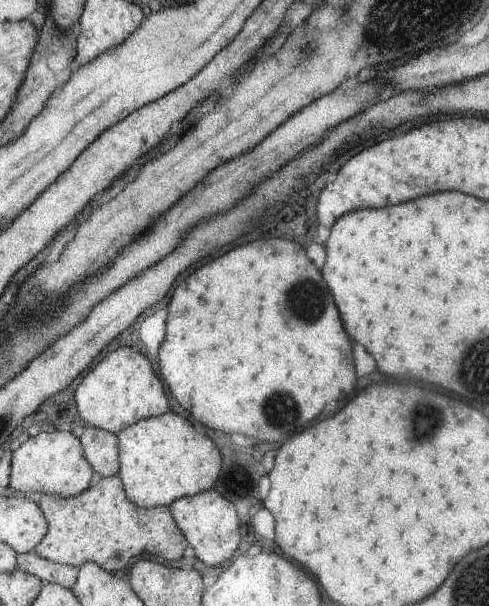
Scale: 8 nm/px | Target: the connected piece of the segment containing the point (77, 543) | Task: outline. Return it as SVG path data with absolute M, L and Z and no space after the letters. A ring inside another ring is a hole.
M118 475L110 477L102 477L96 485L90 486L86 491L83 491L80 495L77 496L68 496L63 498L62 496L56 494L42 494L40 501L38 501L40 509L43 511L43 514L46 516L49 528L46 534L46 537L36 545L35 549L31 552L25 554L17 554L17 567L18 569L25 571L27 574L32 574L41 579L44 583L48 582L51 584L58 584L66 589L72 590L76 585L77 577L79 574L79 569L83 563L94 562L97 563L102 569L105 569L107 572L115 573L124 569L132 557L138 557L138 555L156 555L156 557L163 557L168 561L168 559L182 559L186 547L188 547L189 541L186 539L186 536L182 533L182 530L178 527L178 524L173 518L172 512L168 506L156 506L155 508L141 508L132 503L125 494L125 489L122 483L122 480Z

